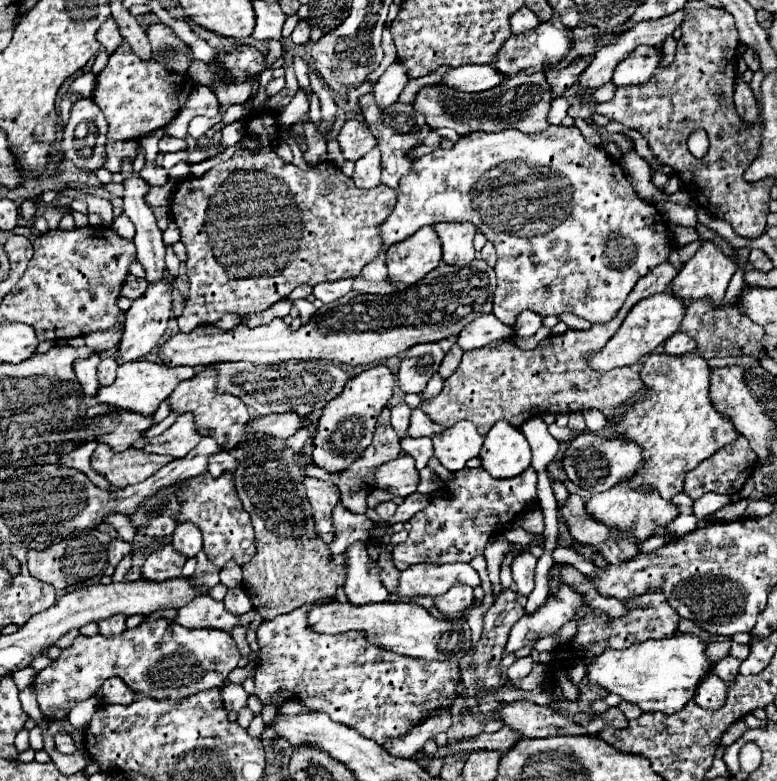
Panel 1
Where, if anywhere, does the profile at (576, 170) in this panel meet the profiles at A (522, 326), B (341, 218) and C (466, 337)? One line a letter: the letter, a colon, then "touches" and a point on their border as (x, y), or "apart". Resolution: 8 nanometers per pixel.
A: touches (528, 310)
B: touches (386, 219)
C: touches (501, 321)

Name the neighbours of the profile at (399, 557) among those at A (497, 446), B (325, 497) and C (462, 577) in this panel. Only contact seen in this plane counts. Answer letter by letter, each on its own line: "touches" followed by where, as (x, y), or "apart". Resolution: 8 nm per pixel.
A: touches (503, 478)
B: apart
C: touches (433, 563)

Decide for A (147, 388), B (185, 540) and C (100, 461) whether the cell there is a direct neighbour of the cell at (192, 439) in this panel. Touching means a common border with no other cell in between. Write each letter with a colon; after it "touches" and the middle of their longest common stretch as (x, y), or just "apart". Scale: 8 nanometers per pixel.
A: apart
B: apart
C: touches (157, 453)

